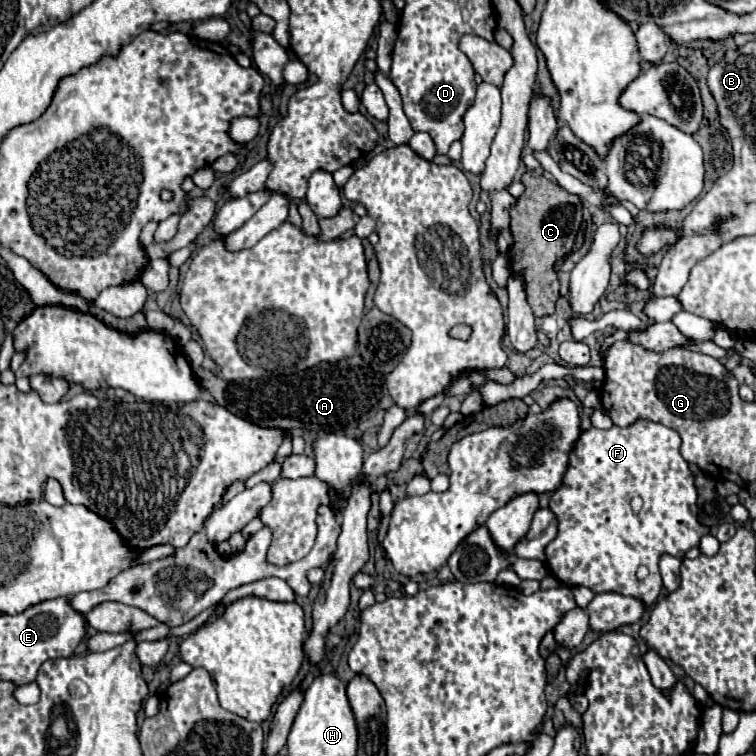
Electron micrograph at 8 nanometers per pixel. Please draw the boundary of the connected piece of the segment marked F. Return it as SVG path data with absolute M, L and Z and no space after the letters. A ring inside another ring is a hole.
M636 420L626 428L612 426L608 430L584 430L570 454L562 486L550 496L550 510L558 518L558 536L546 546L546 564L564 584L588 586L594 592L634 596L650 606L662 590L658 570L660 556L672 554L674 558L684 558L684 554L690 548L696 548L700 538L710 532L698 520L696 498L694 474L690 472L688 462L680 456L680 436L672 428L650 420ZM634 496L642 496L644 500L638 516L630 508ZM642 564L648 566L650 574L648 578L638 580L636 570Z

